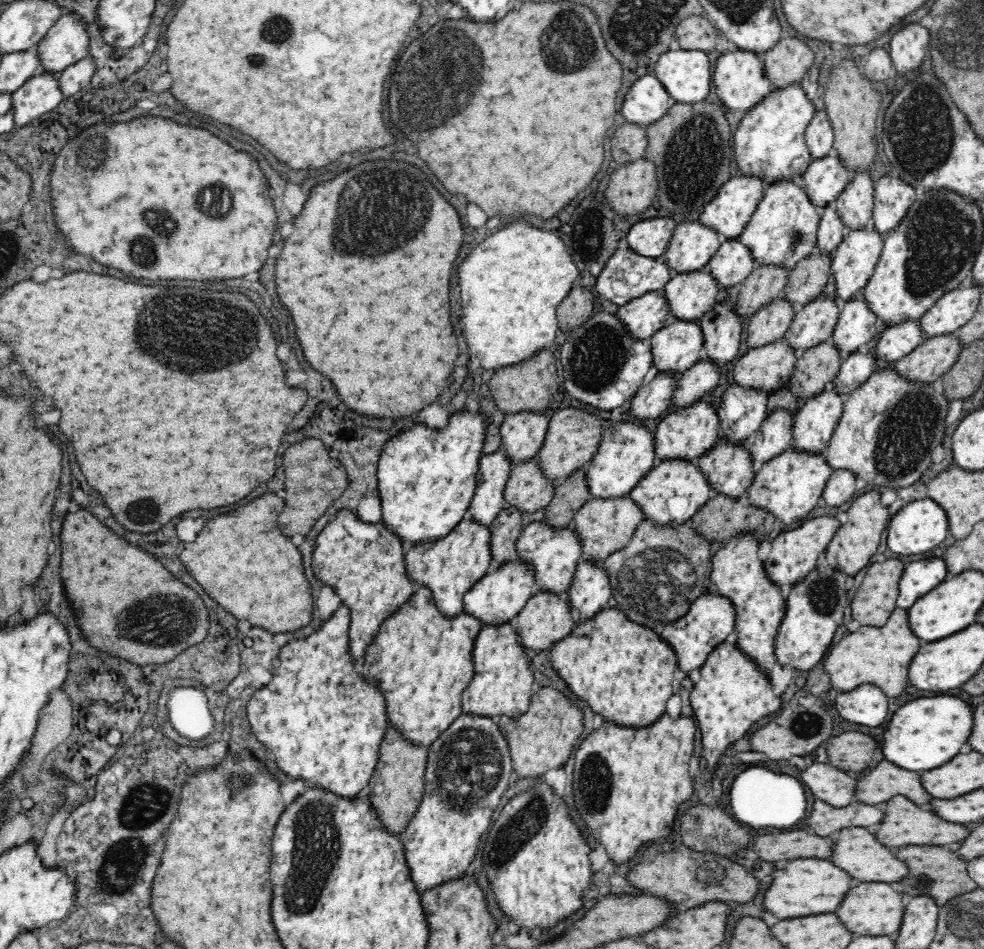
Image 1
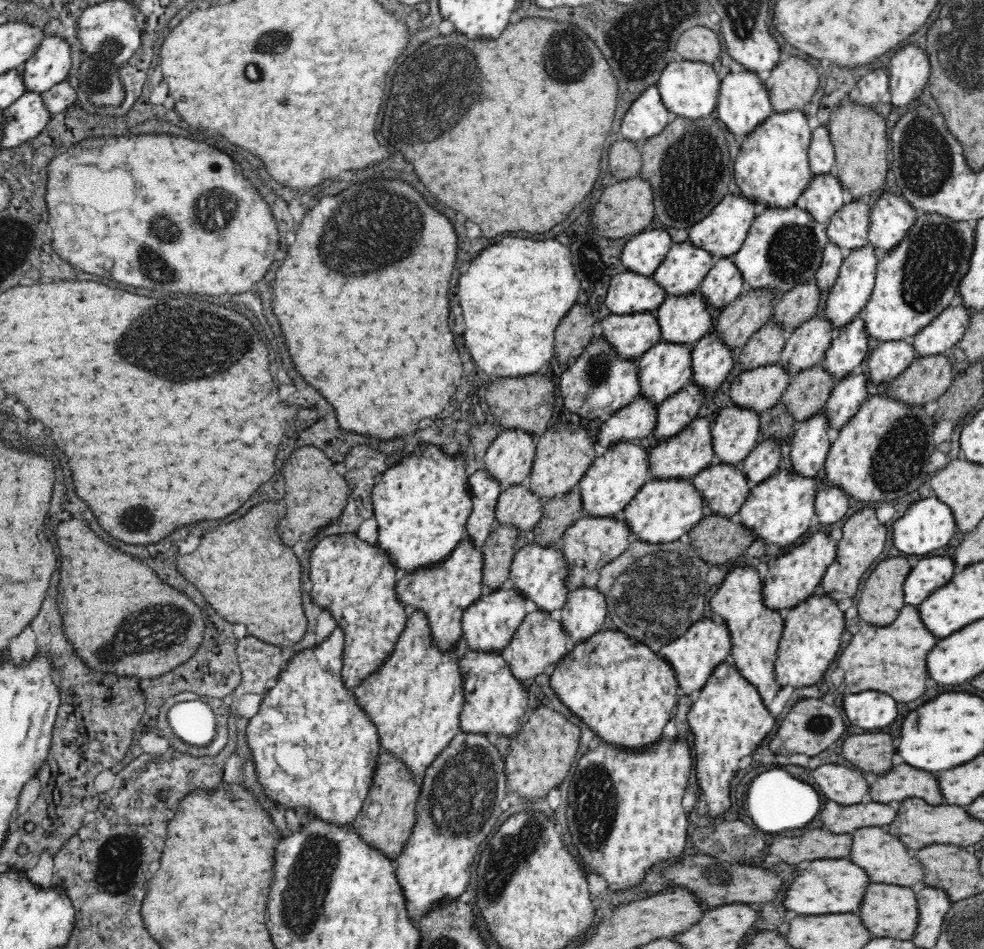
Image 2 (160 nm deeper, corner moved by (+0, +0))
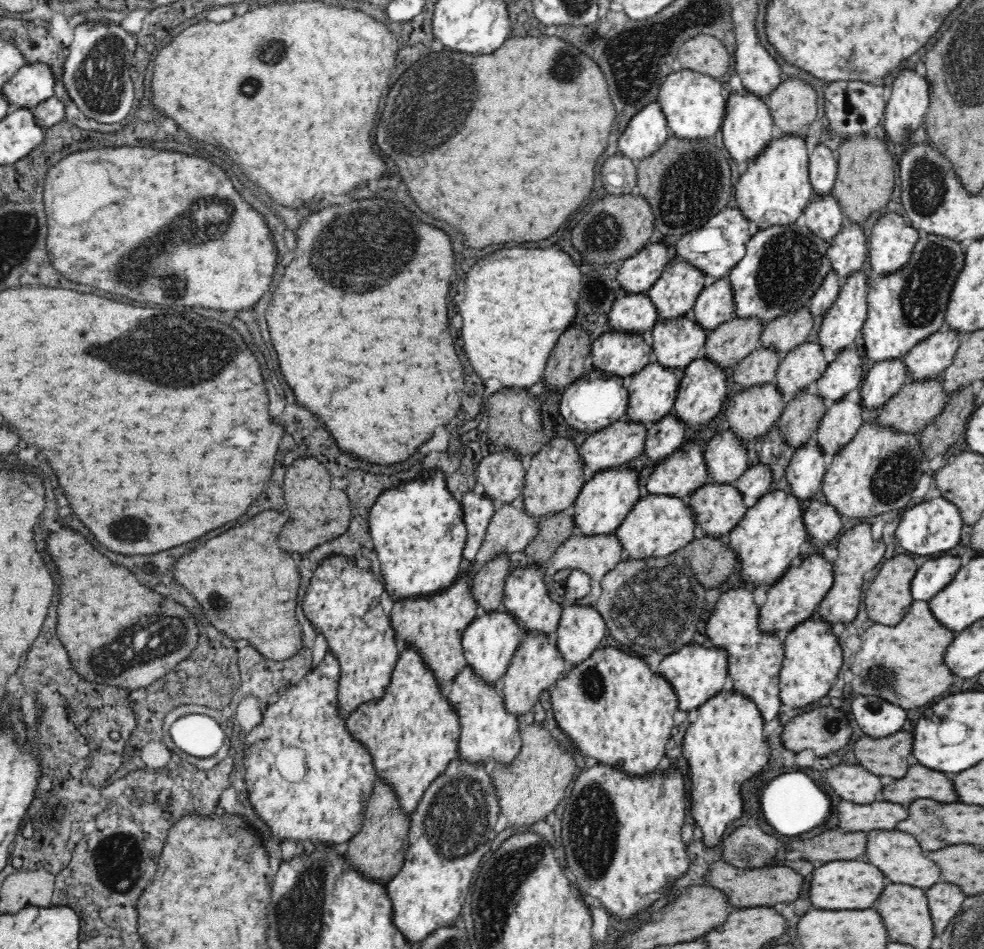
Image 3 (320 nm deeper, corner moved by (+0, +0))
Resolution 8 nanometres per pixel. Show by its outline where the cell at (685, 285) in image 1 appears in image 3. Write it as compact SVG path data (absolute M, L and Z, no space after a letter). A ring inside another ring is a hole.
M690 314L681 319L657 321L648 336L650 347L652 347L652 359L666 369L681 373L692 361L701 357L705 348L707 333L704 327L700 327L692 319Z

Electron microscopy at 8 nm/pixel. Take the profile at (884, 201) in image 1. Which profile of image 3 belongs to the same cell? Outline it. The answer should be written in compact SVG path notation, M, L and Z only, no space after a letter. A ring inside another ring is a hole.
M887 212L872 228L870 238L870 264L874 274L896 274L910 262L913 248L919 239L919 232L912 227L904 215Z

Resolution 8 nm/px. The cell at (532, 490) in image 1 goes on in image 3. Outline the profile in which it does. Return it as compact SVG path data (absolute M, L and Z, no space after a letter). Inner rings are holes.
M512 503L496 507L474 562L484 566L498 555L524 552L537 535L537 521Z

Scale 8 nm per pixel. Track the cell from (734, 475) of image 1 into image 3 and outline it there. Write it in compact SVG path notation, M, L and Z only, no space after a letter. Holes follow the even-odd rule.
M710 482L694 491L686 503L692 509L694 521L700 525L703 536L712 539L726 539L749 509L734 484Z

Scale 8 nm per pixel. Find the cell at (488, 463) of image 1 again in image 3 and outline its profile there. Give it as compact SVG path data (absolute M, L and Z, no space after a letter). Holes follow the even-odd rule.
M474 491L459 497L467 539L464 545L464 562L474 562L484 542L489 522L495 513L496 504L486 496L478 497Z

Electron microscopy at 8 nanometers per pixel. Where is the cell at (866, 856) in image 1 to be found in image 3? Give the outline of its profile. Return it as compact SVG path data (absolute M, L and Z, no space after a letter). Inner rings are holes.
M896 830L870 832L866 858L870 860L870 864L880 868L884 872L884 876L888 876L892 882L898 882L898 884L916 884L918 888L930 888L940 880L938 864L934 864L930 858L926 858L920 844L916 842L916 838L906 832L896 832Z

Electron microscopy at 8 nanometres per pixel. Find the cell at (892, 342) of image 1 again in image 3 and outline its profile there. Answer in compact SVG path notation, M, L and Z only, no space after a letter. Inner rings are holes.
M903 359L874 363L867 372L864 384L856 393L864 410L884 408L888 400L897 395L906 382L906 365Z

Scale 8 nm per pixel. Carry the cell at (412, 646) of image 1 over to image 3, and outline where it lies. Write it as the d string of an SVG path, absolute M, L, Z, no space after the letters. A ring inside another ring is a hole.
M407 648L399 655L392 680L382 699L375 703L364 703L346 720L348 733L363 746L372 757L376 778L388 783L396 793L396 801L410 818L428 787L448 768L452 760L459 757L460 721L450 703L442 698L433 673L424 665L414 649Z

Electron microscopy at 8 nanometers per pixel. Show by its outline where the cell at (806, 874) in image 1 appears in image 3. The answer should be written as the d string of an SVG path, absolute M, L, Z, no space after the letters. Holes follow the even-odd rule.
M834 860L814 872L812 882L810 882L810 900L812 900L814 908L824 908L824 910L872 908L888 884L890 884L890 880L886 880L884 874L868 862Z

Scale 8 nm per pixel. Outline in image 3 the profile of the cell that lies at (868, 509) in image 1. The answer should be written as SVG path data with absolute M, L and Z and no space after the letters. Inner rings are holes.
M863 523L854 526L851 530L845 532L838 540L838 556L833 562L833 585L825 596L822 604L818 607L817 615L824 620L830 627L842 623L846 626L851 624L859 614L860 602L862 602L862 584L864 584L864 574L873 568L876 568L882 562L882 556L886 546L882 541L876 541L872 537L872 527L870 524Z

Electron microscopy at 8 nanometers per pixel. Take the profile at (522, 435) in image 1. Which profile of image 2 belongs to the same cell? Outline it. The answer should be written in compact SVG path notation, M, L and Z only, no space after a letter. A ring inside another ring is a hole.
M520 429L504 431L487 448L484 471L500 483L503 490L522 484L534 464L536 439Z

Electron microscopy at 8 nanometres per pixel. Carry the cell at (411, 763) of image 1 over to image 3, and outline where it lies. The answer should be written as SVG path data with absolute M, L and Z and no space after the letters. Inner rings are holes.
M376 779L370 798L365 804L365 819L360 832L357 832L347 843L348 848L344 854L344 861L348 867L364 875L374 883L385 885L394 878L403 867L408 852L408 830L411 819L402 811L396 801L396 793L388 783Z

